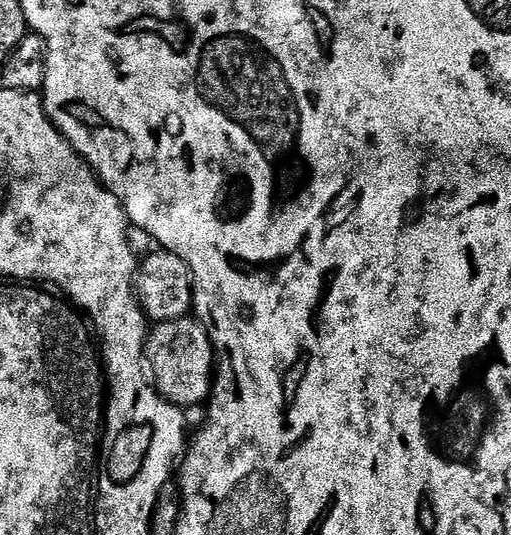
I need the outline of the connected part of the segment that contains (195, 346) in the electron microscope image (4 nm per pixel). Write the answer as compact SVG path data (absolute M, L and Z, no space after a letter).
M193 316L155 324L148 333L148 372L159 393L174 407L198 405L212 392L216 376L214 344L206 326Z

